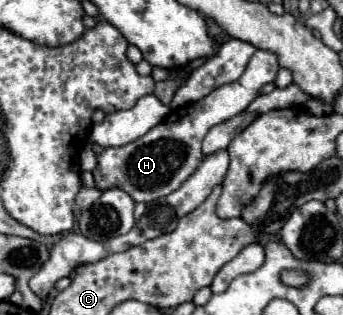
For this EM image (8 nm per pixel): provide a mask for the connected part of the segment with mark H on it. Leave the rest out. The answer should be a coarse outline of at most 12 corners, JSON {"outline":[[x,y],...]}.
{"outline":[[257,50],[237,82],[105,148],[95,188],[135,202],[171,194],[201,164],[213,126],[275,80]]}

